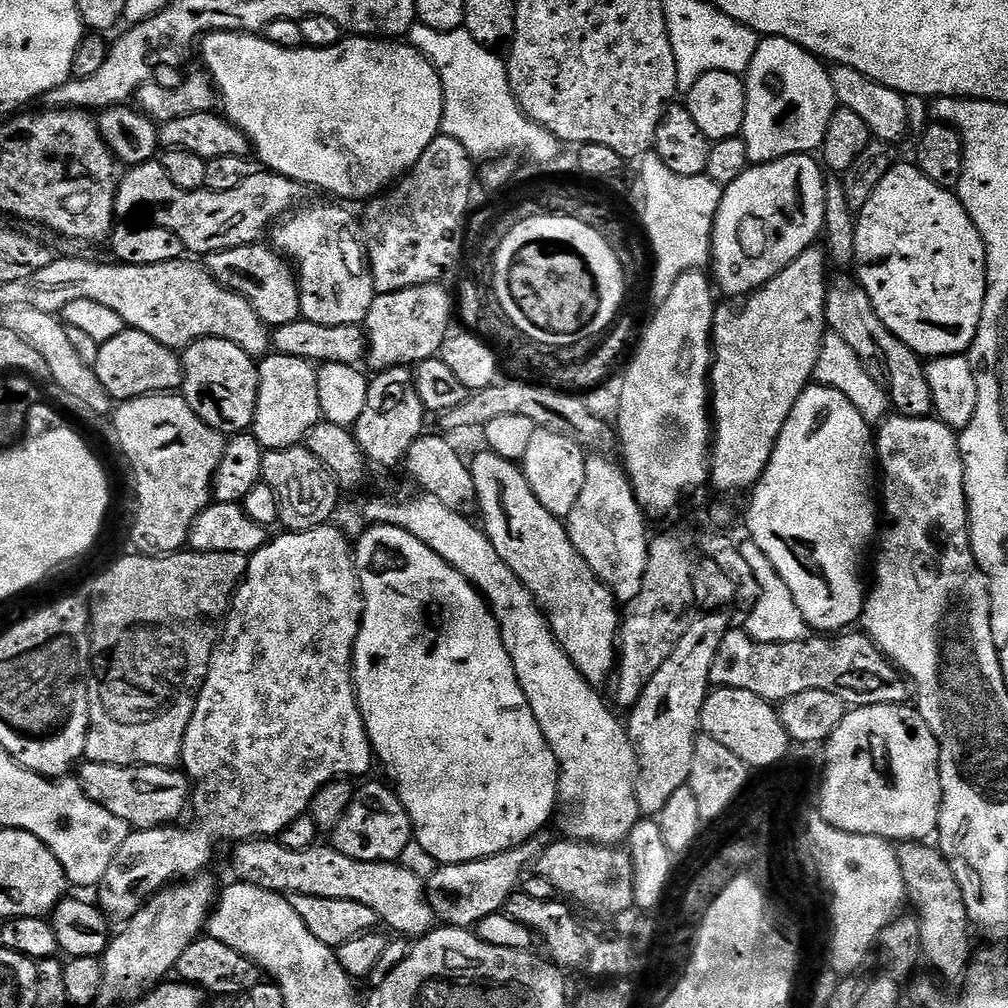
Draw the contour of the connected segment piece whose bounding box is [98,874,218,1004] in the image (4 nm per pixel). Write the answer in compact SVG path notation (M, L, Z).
M208 874L193 876L160 889L126 921L117 936L115 933L109 939L108 949L102 957L104 977L99 1003L131 1002L148 995L165 979L167 972L175 969L178 958L182 958L182 950L200 939L217 899L218 887Z

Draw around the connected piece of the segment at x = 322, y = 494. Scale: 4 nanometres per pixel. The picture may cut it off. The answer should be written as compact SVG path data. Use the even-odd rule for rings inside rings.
M297 446L295 448L274 448L265 451L262 462L262 483L270 486L274 494L274 502L278 506L280 515L278 524L281 529L289 532L305 532L314 530L318 526L329 523L333 519L336 507L340 504L342 489L336 480L310 454L307 446Z

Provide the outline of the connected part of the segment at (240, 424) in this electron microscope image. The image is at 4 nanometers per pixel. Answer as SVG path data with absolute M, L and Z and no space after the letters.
M207 336L195 340L183 349L184 383L182 395L184 401L214 430L218 430L231 438L249 431L254 422L254 414L258 406L258 374L257 361L246 350L234 346L234 342L226 342L222 338Z

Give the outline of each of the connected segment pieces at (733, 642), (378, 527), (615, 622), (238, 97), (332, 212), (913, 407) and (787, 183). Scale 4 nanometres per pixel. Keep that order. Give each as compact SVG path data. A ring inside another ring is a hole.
M729 630L718 646L718 654L710 666L710 685L716 688L741 688L758 694L769 702L783 702L806 690L827 692L857 692L868 696L873 704L889 703L896 692L896 683L902 680L895 664L876 647L873 640L863 631L848 630L843 634L812 634L803 640L782 640L779 642L758 642L743 630Z
M372 524L369 529L369 532L361 534L360 545L357 543L354 548L354 575L360 585L362 611L359 618L360 628L356 632L356 644L352 647L352 680L356 683L356 705L359 706L360 716L364 719L364 725L368 731L368 741L372 744L375 759L378 761L379 767L380 764L384 767L385 774L389 776L387 779L390 781L391 787L400 797L404 809L408 811L408 817L412 819L415 843L420 844L422 850L426 850L426 854L430 854L430 858L436 860L437 865L468 866L473 860L481 860L487 856L496 856L499 852L509 852L512 848L519 848L521 844L527 844L529 840L533 839L537 835L536 831L552 816L556 800L558 801L558 769L554 754L550 750L550 746L530 710L530 702L518 682L518 674L514 674L514 662L510 662L510 654L506 654L506 646L500 637L500 628L497 626L495 618L492 617L484 597L476 591L476 587L462 574L458 574L458 570L454 570L454 566L450 566L441 556L434 554L434 550L430 550L430 546L426 546L424 542L414 538L414 534L396 528L392 524Z
M481 450L471 458L470 467L473 476L474 490L478 501L478 511L484 515L482 530L488 541L498 550L498 558L514 570L514 574L526 586L526 590L535 598L544 617L548 619L548 628L560 643L560 649L571 658L574 666L580 671L582 678L593 686L609 683L616 671L618 659L618 633L620 631L621 613L616 612L617 601L608 600L605 585L597 580L587 562L574 550L574 542L570 542L570 534L565 521L559 516L552 516L538 498L534 498L534 490L530 490L530 482L526 482L523 467L515 460L507 460L498 454Z
M209 32L203 37L204 64L207 75L210 77L217 93L219 103L224 104L223 115L235 126L241 128L248 143L254 149L255 159L261 160L263 167L269 172L277 172L279 176L285 176L291 180L297 180L302 186L313 184L324 192L333 192L333 197L341 201L348 200L367 201L375 198L389 186L396 183L405 172L416 165L418 158L430 146L430 142L436 136L441 135L442 114L444 113L444 95L442 94L442 82L434 70L434 66L411 43L397 42L392 38L373 38L370 36L353 35L351 38L341 39L340 43L329 48L283 48L274 42L265 40L260 34L245 34L243 32Z
M332 203L336 204L297 207L271 229L270 244L294 265L300 282L300 315L303 319L318 322L318 326L363 325L378 293L368 266L362 224L344 209L347 207L343 203Z
M855 279L840 280L828 289L828 301L826 302L826 314L828 315L828 327L838 334L858 354L862 366L870 374L870 378L886 381L889 405L899 415L906 418L922 418L932 416L932 395L930 394L930 382L926 382L924 373L925 361L917 356L906 342L902 342L892 333L878 318L874 310L874 302L866 294L866 290L860 287Z
M800 153L775 159L770 163L753 164L724 188L712 227L710 272L714 277L715 287L719 291L721 288L728 295L725 297L747 297L766 282L770 282L770 278L786 270L786 266L790 266L790 262L794 262L798 254L817 243L824 231L826 176L821 163L814 159L816 158L809 153Z

